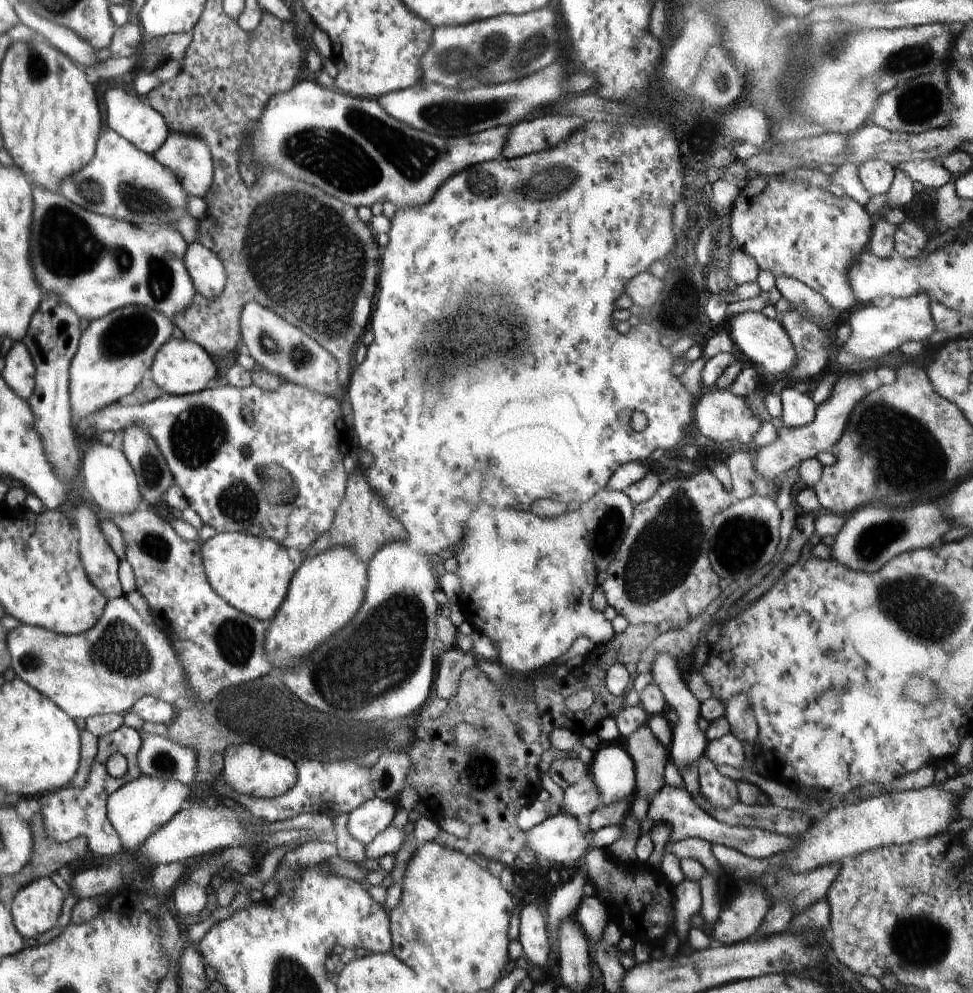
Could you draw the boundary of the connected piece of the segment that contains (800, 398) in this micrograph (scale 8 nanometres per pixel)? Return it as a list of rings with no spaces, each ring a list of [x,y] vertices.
[[[790,386],[782,389],[779,395],[783,404],[781,420],[786,427],[803,427],[815,419],[817,404],[807,393]]]

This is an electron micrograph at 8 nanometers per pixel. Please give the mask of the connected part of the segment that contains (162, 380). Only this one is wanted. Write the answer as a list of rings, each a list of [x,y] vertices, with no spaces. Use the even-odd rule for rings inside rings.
[[[170,337],[153,358],[151,370],[152,378],[163,393],[168,395],[186,395],[197,393],[213,384],[216,377],[216,365],[213,357],[194,341],[174,339]]]

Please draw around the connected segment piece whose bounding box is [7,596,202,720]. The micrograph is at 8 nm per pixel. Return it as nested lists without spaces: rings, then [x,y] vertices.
[[[125,596],[111,598],[100,622],[89,631],[79,635],[65,635],[22,623],[20,628],[9,632],[7,644],[10,660],[13,660],[11,667],[18,678],[48,697],[74,720],[86,720],[110,713],[126,714],[133,708],[133,703],[145,694],[154,695],[172,706],[181,705],[182,708],[196,701],[202,702],[197,693],[189,688],[185,669],[181,667],[168,636],[154,622],[146,624]]]

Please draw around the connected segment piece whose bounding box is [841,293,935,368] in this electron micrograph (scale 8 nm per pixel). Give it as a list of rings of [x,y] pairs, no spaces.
[[[918,293],[906,298],[896,297],[890,306],[886,308],[878,306],[864,306],[860,310],[854,310],[847,314],[847,321],[851,327],[851,334],[848,340],[842,344],[842,349],[854,358],[861,360],[863,364],[871,362],[870,368],[874,368],[874,357],[888,355],[891,351],[897,350],[903,342],[922,341],[926,342],[932,332],[935,331],[935,324],[929,309],[930,298],[926,293]]]

